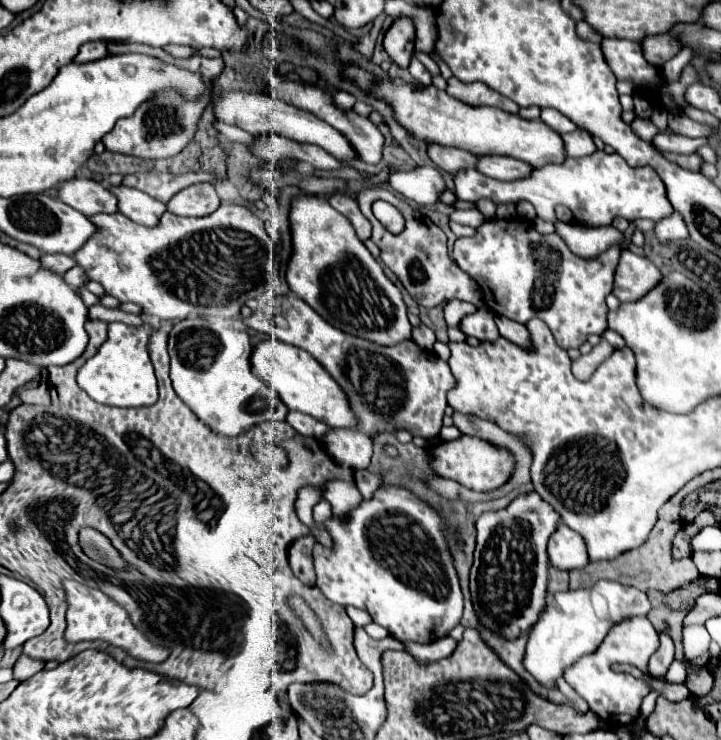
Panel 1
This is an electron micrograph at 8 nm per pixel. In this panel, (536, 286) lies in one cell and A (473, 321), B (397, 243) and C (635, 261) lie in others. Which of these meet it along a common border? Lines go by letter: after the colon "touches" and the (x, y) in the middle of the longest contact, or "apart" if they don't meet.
A: touches (489, 309)
B: touches (470, 277)
C: touches (615, 271)

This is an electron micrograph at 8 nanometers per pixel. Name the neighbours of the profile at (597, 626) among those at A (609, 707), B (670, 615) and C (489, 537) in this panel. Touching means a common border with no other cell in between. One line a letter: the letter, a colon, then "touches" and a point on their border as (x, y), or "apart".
A: touches (602, 640)
B: touches (649, 603)
C: touches (538, 618)

